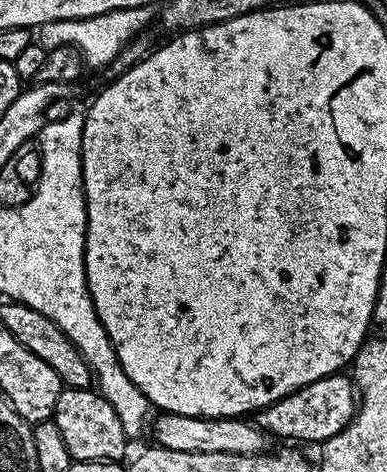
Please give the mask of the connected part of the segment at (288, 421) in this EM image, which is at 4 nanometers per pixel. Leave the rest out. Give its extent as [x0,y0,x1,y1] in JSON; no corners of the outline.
[256,372,355,444]

